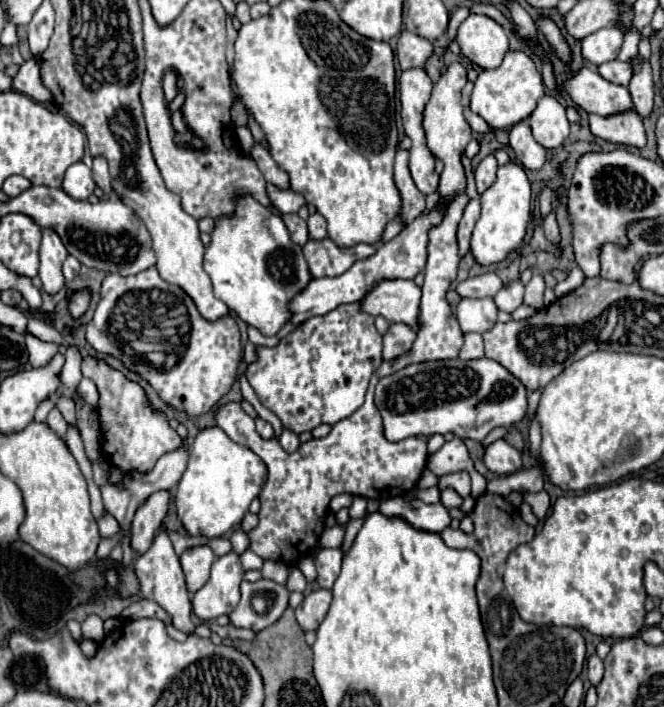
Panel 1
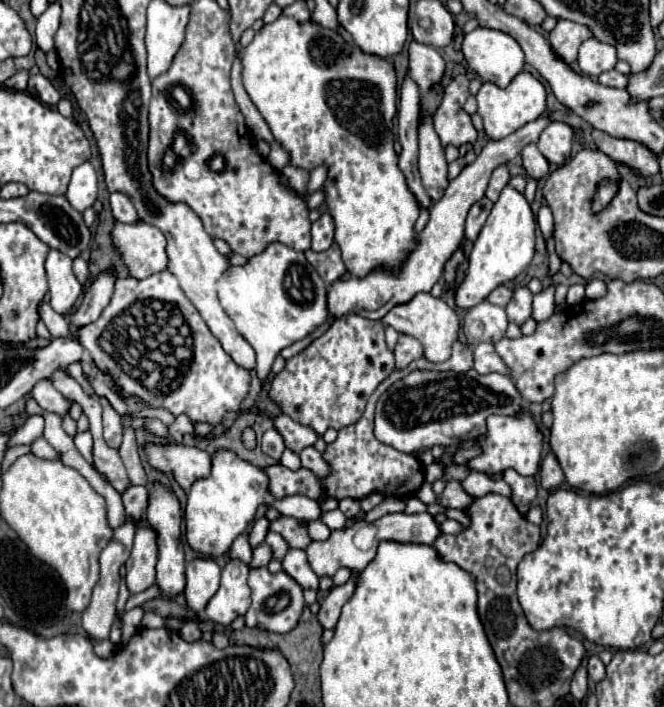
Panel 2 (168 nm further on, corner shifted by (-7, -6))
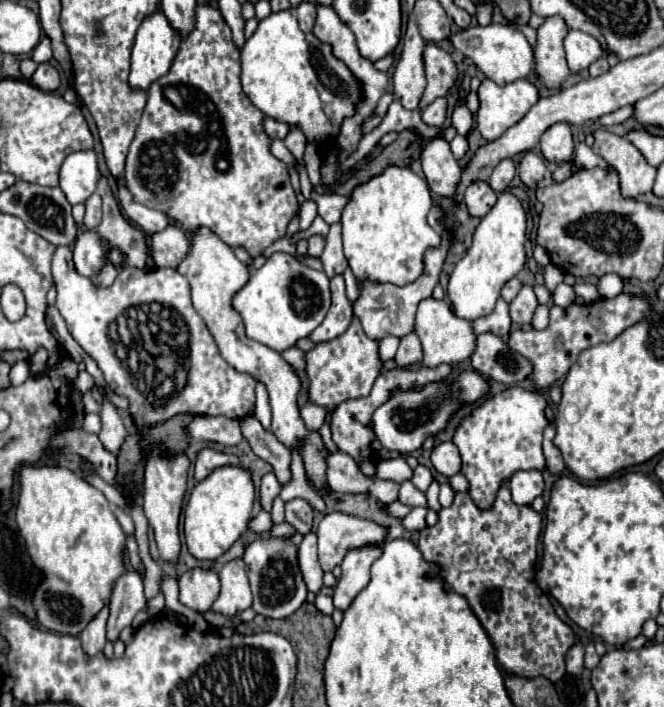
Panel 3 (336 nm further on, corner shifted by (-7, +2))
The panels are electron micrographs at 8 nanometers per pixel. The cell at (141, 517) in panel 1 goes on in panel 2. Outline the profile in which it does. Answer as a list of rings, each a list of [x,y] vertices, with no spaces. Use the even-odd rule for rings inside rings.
[[[150,527],[136,531],[136,549],[132,549],[130,559],[126,561],[126,587],[130,595],[146,591],[156,581],[156,533]]]

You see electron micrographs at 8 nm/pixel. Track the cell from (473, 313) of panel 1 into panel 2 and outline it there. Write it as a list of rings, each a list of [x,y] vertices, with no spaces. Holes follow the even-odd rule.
[[[484,301],[466,313],[462,329],[468,345],[474,347],[482,341],[490,343],[500,341],[506,335],[506,327],[508,327],[508,317],[504,307]]]

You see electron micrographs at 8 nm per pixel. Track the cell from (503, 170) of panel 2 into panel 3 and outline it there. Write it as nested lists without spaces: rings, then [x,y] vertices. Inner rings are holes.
[[[502,159],[502,161],[494,167],[488,185],[490,185],[496,193],[502,193],[502,191],[508,189],[510,181],[514,179],[514,175],[516,175],[516,167],[514,167],[512,159]]]

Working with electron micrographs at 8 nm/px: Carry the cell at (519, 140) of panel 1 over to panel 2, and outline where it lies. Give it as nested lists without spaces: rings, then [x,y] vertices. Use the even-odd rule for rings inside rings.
[[[534,143],[524,147],[524,151],[522,151],[522,163],[524,163],[524,169],[526,169],[528,177],[532,177],[532,179],[542,179],[542,177],[548,175],[548,161],[538,151],[538,147]]]

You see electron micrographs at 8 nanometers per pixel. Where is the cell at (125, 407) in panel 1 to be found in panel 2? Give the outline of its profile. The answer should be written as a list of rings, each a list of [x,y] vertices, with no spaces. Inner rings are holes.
[[[146,445],[146,453],[152,467],[164,473],[172,473],[180,487],[186,491],[192,487],[194,481],[210,475],[212,457],[198,447]]]

